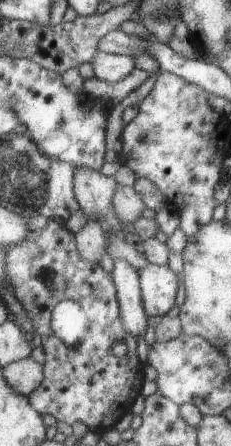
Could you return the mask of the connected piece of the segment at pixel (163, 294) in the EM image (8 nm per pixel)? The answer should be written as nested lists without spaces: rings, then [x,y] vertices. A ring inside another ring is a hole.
[[[147,265],[140,271],[144,308],[151,320],[166,316],[176,305],[181,280],[169,265]]]

